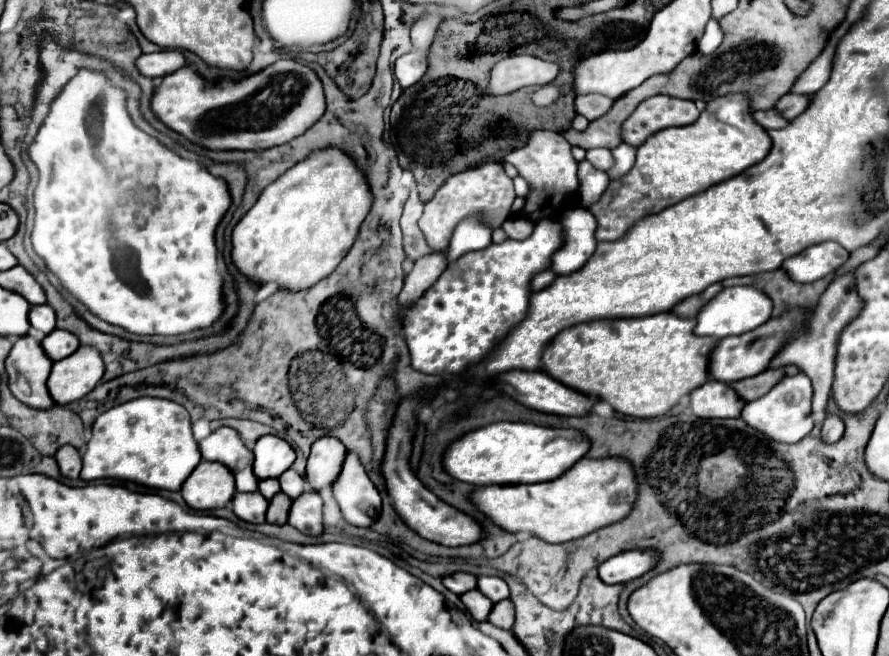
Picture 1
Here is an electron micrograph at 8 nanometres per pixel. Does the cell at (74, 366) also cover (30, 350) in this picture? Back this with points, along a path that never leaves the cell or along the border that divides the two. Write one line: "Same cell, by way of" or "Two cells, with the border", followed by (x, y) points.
Two cells, with the border (53, 363), (52, 371), (50, 372), (50, 377), (48, 378), (47, 385), (48, 390), (50, 391), (50, 396), (54, 399), (55, 404)

